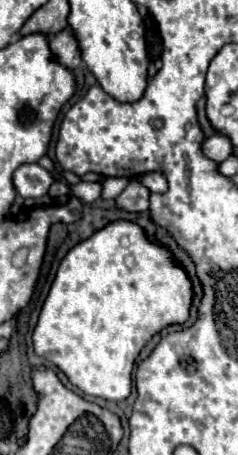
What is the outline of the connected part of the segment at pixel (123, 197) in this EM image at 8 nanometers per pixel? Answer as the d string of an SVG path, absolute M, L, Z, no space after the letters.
M132 179L130 185L116 197L116 207L128 213L140 213L148 209L148 197L150 191Z

